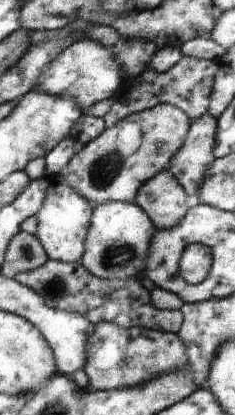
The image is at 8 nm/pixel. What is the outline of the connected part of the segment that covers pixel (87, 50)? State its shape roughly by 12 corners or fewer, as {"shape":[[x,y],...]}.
{"shape":[[99,41],[71,42],[34,91],[81,110],[110,99],[122,70]]}

